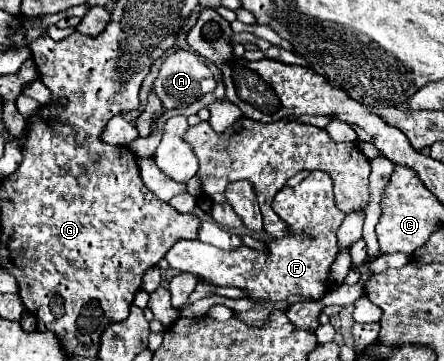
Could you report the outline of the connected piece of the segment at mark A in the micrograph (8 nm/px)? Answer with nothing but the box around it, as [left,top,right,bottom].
[153,51,217,109]

